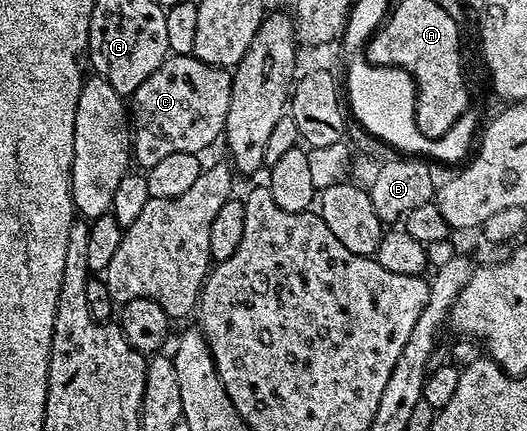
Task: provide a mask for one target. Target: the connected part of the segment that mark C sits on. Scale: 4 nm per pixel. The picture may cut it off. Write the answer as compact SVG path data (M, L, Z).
M170 55L131 96L133 160L148 170L174 152L202 153L224 133L232 75L192 55Z

